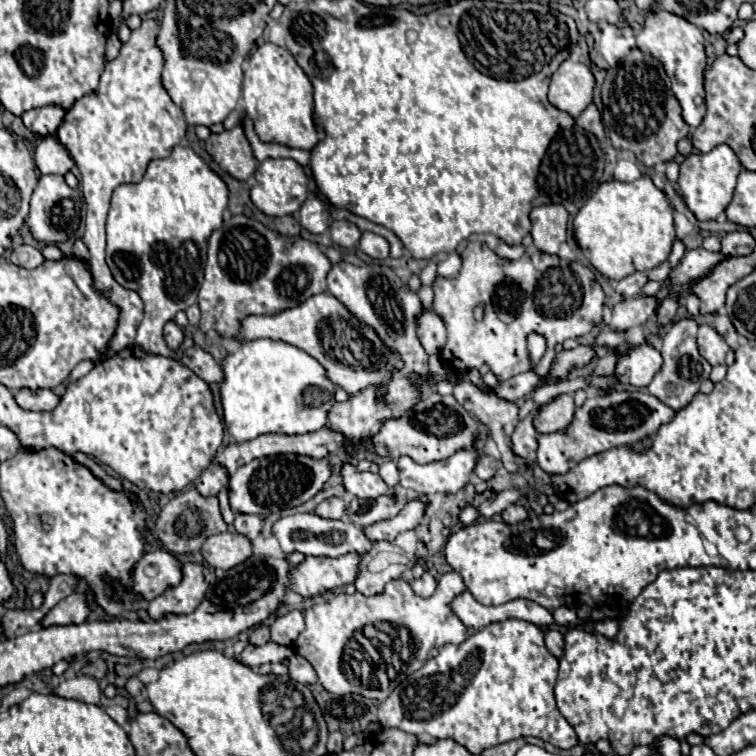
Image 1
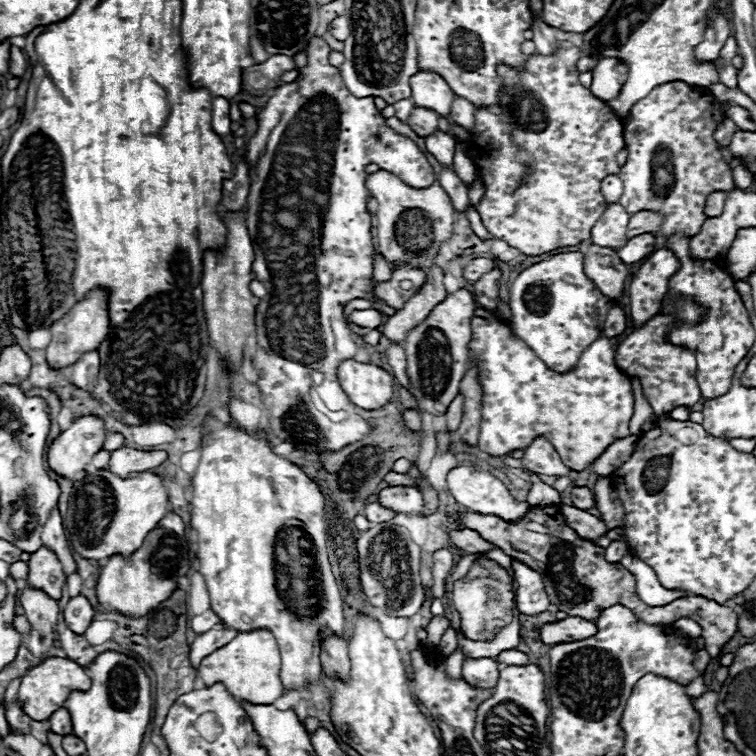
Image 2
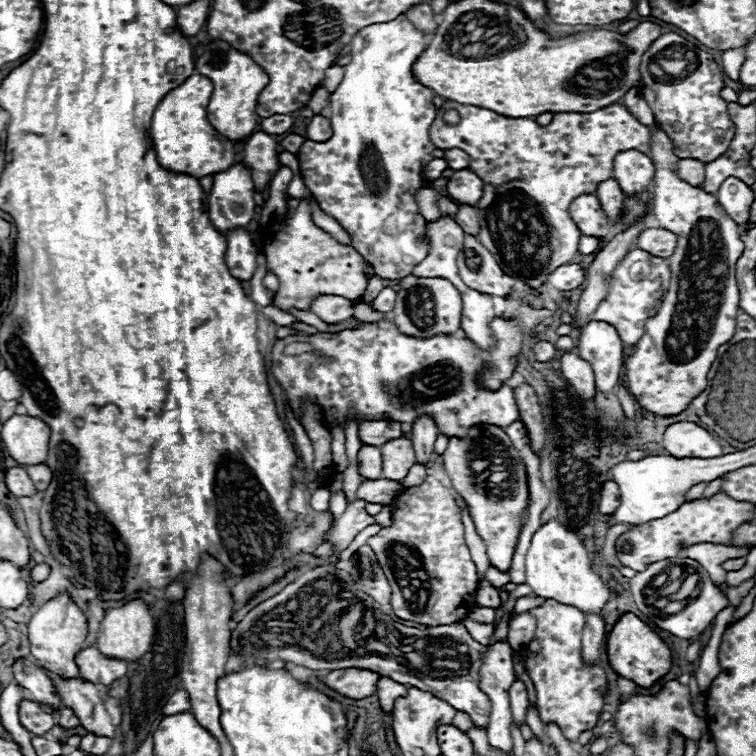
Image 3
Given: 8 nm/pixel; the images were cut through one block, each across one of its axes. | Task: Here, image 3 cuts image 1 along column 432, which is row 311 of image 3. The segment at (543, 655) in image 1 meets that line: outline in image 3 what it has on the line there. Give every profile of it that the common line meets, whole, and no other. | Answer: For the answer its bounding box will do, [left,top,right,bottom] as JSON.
[622,86,744,418]

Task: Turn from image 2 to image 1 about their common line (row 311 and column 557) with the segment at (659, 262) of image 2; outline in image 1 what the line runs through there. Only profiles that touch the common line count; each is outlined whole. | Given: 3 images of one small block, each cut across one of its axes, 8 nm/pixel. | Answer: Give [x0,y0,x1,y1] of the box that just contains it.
[546,630,564,656]

